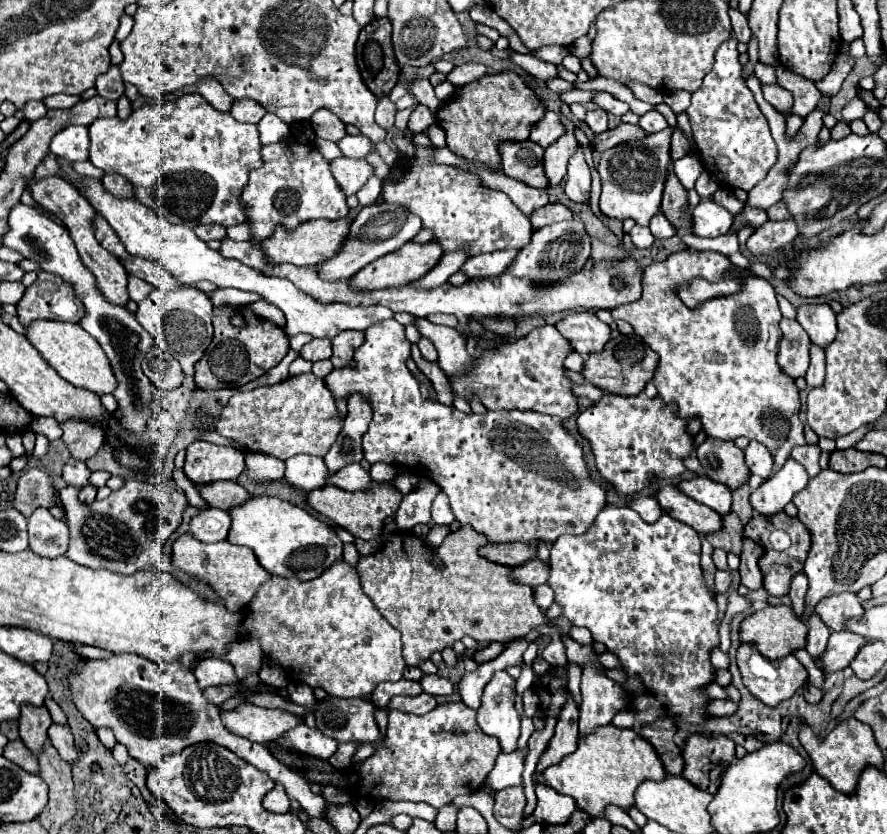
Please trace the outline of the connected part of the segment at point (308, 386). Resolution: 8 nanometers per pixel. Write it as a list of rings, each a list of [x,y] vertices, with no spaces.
[[[314,373],[288,377],[282,383],[256,387],[252,391],[234,393],[216,423],[216,431],[234,437],[248,451],[260,451],[286,461],[292,455],[308,453],[324,457],[328,447],[340,433],[342,419],[336,417],[336,403],[324,381]]]

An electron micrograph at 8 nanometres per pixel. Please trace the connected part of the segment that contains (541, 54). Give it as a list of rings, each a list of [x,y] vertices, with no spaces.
[[[554,45],[554,46],[542,47],[538,50],[535,50],[531,53],[531,55],[557,65],[561,64],[563,58],[569,53],[570,51],[568,47]]]

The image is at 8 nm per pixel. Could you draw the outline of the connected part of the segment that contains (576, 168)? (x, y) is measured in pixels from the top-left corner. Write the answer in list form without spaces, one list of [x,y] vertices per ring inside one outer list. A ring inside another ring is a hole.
[[[578,143],[574,155],[568,163],[568,181],[566,181],[566,195],[576,203],[590,201],[590,167],[584,157],[584,149]]]

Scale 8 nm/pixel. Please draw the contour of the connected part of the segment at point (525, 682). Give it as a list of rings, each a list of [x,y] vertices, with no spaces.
[[[522,665],[522,675],[516,680],[516,694],[522,697],[525,690],[531,688],[534,682],[534,671],[526,665]]]

